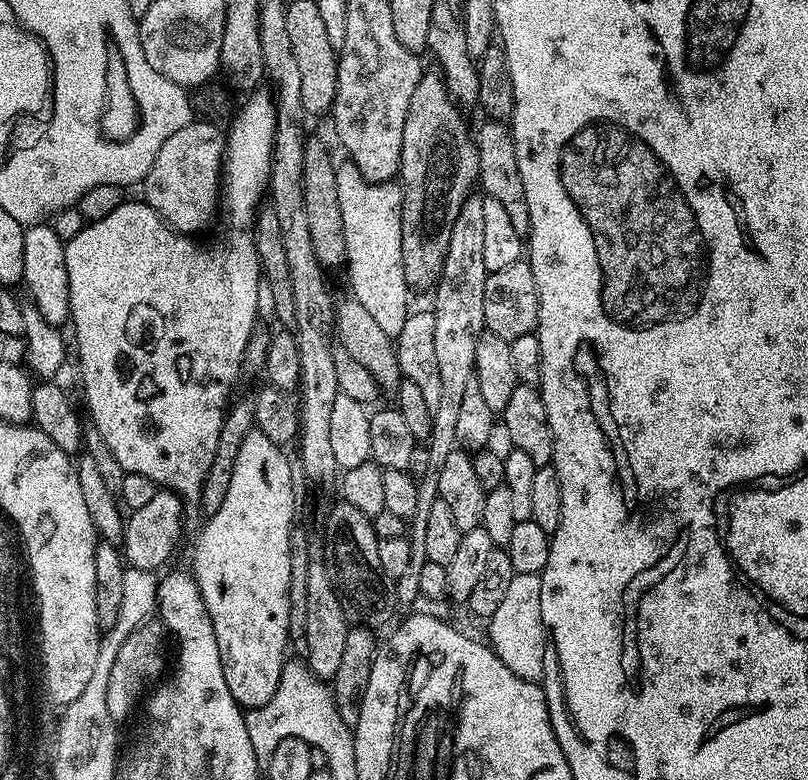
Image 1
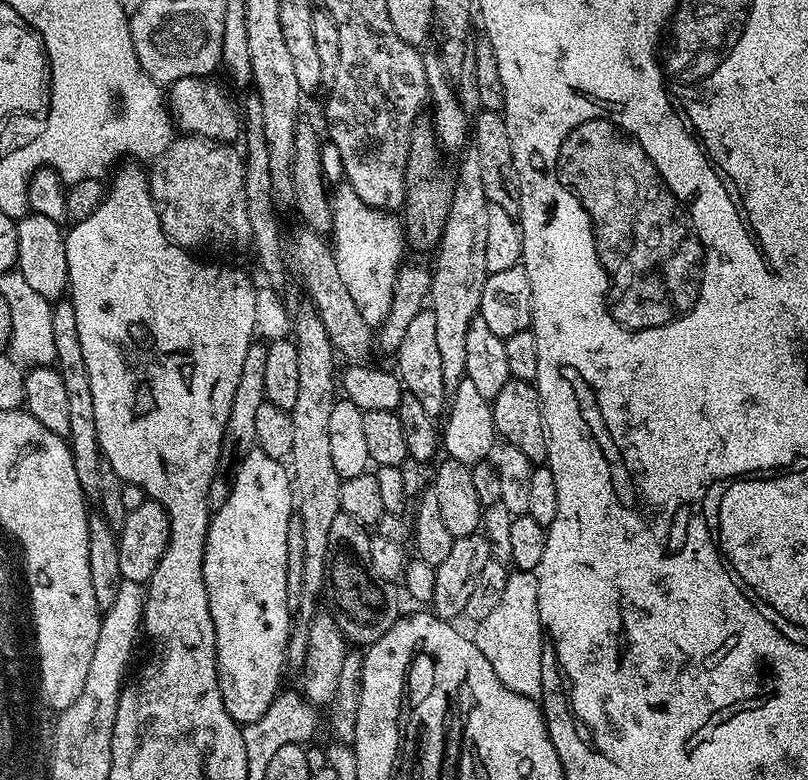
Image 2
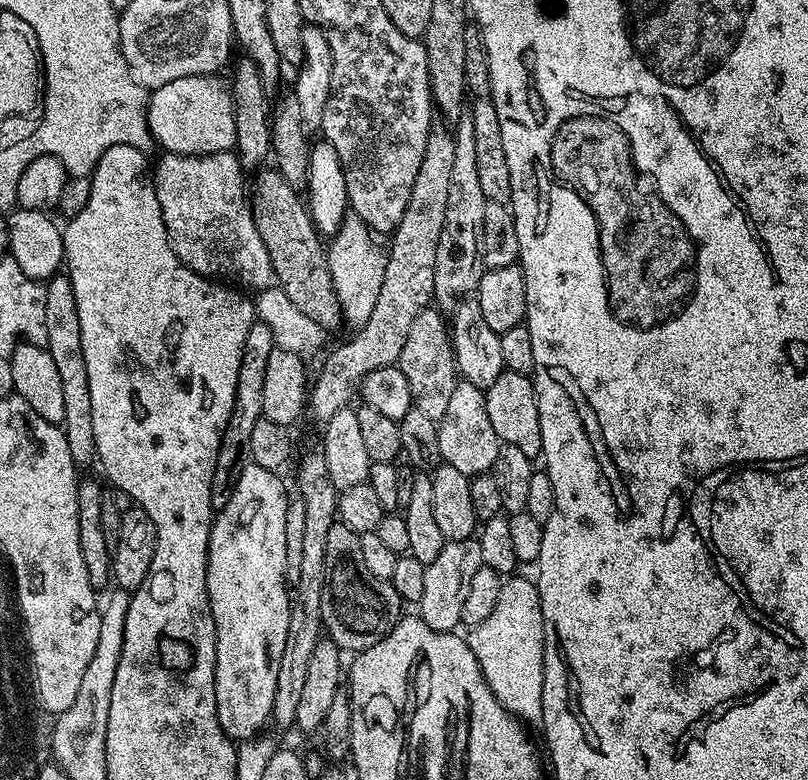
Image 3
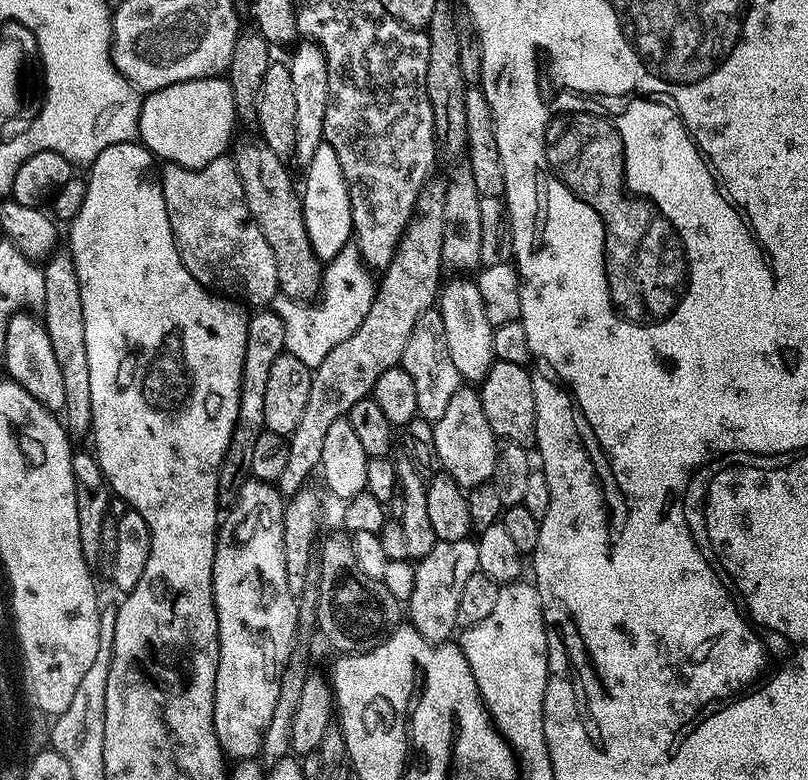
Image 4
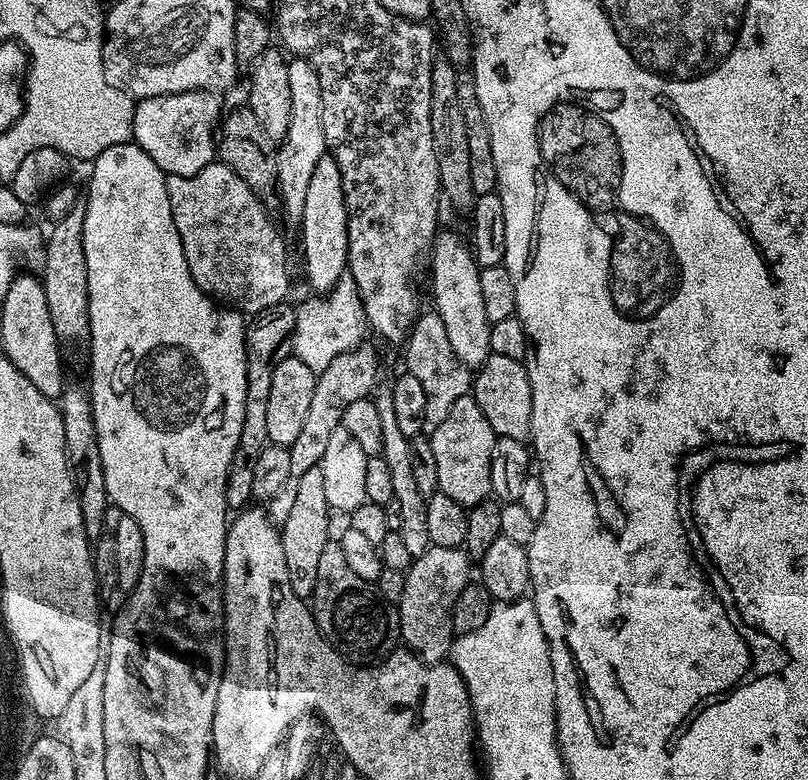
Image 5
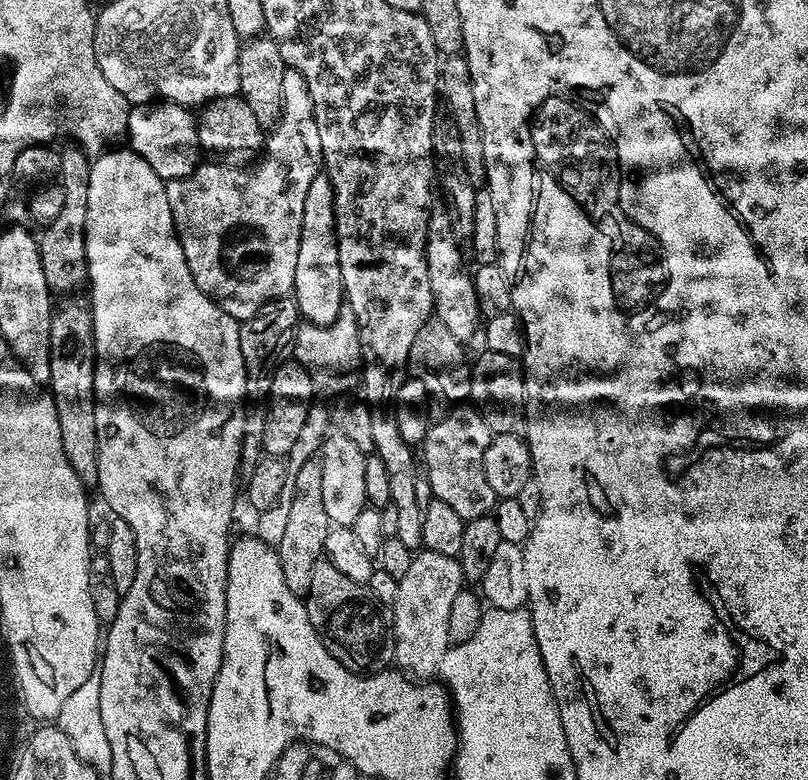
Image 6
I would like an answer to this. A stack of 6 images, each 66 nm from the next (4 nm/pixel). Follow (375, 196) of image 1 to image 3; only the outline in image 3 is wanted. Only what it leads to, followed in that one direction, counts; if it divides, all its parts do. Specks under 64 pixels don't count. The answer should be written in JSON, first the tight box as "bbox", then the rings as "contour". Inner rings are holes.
{"bbox":[328,214,386,326],"contour":[[[349,214],[330,240],[328,265],[334,278],[334,288],[343,319],[347,323],[349,320],[353,326],[364,324],[370,318],[374,304],[378,302],[378,292],[382,290],[386,252],[375,239],[379,240],[360,216]]]}

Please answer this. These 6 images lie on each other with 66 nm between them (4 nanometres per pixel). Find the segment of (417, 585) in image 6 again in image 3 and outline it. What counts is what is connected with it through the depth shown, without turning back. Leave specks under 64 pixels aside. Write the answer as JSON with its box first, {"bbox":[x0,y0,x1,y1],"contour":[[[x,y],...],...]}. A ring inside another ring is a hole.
{"bbox":[418,539,484,632],"contour":[[[479,539],[462,542],[447,541],[442,546],[442,554],[434,558],[424,569],[422,578],[422,596],[418,603],[418,615],[430,626],[430,630],[456,632],[461,627],[462,605],[466,602],[466,593],[470,591],[470,582],[478,569],[484,567],[482,546]]]}

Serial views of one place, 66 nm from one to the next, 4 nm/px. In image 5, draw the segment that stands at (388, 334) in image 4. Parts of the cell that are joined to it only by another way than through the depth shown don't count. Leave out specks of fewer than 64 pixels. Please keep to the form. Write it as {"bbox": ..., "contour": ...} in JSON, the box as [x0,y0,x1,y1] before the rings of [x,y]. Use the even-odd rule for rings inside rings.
{"bbox":[266,346,380,526],"contour":[[[367,346],[351,348],[346,354],[338,354],[326,370],[322,370],[316,377],[314,386],[314,399],[310,402],[310,410],[302,421],[302,430],[292,444],[287,445],[290,454],[290,475],[281,485],[281,489],[266,502],[266,511],[273,524],[283,526],[291,507],[294,506],[295,497],[299,487],[299,479],[307,470],[319,465],[320,459],[326,454],[326,446],[330,443],[330,434],[341,427],[346,406],[350,402],[358,402],[358,398],[369,398],[373,395],[372,387],[380,376],[380,360],[376,352]]]}

